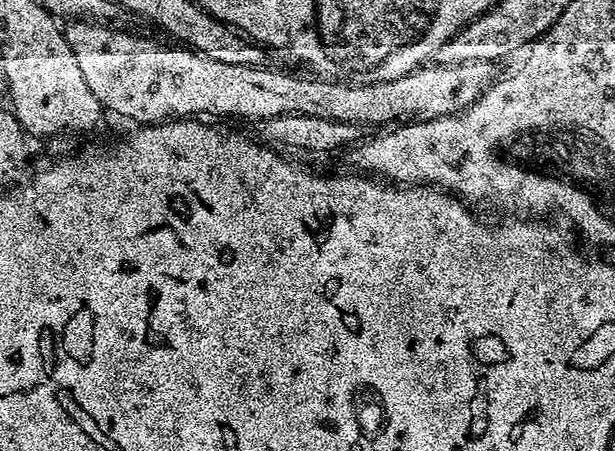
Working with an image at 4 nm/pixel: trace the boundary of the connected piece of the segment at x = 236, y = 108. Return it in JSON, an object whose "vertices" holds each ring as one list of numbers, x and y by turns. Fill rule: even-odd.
{"vertices":[[76,18,69,24,72,25,64,28,64,36,70,42,70,50,74,50,74,58,78,58,78,66,86,78,86,86,90,86,94,98,98,98,101,109,108,111,109,108,116,116,137,120,135,123,140,126,156,124,167,118,237,116,240,120,272,120,275,116,287,117,289,114,310,115,317,121,330,119,357,126,368,123,384,126,389,122,404,122,409,118,437,120,439,116,470,106,488,87,494,76,491,68,493,65,483,59,463,64,429,63,393,80,349,82,344,78,291,76,288,72,275,72,272,66,251,68,245,64,215,60,213,56,205,56,203,52,176,42,163,44,162,41,151,40,148,36,135,36,124,28,112,28,116,26,108,22,89,22,84,18]]}

